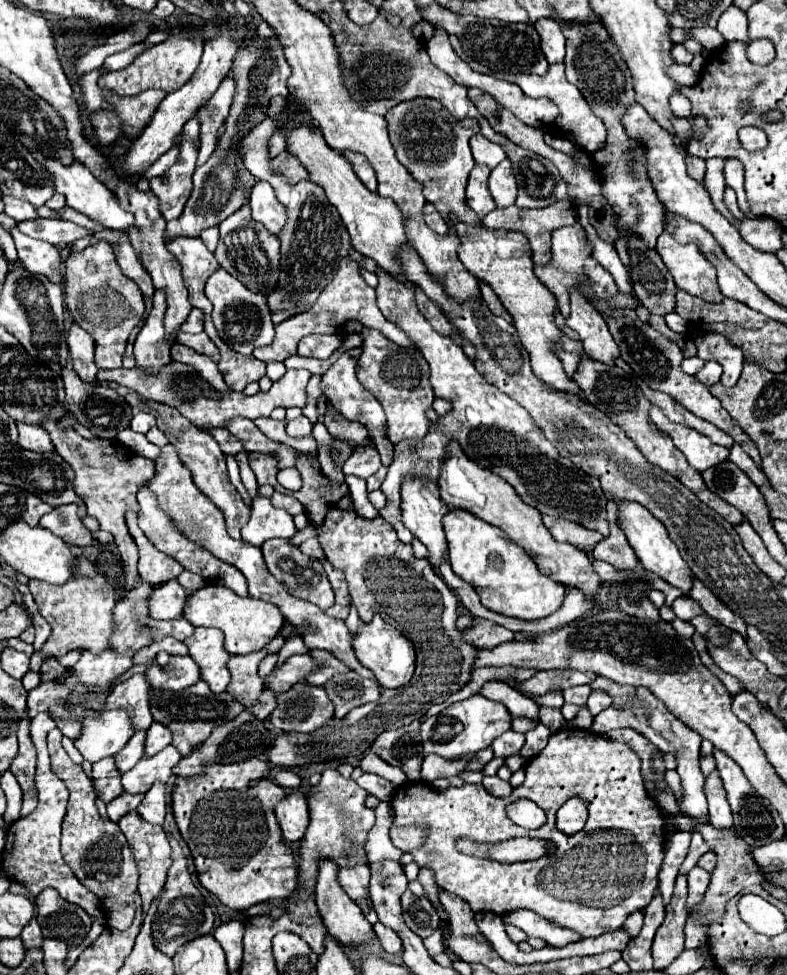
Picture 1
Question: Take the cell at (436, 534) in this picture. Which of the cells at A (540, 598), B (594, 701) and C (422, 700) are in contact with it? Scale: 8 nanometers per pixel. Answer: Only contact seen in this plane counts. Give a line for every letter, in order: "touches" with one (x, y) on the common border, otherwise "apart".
A: touches (445, 535)
B: apart
C: touches (430, 564)

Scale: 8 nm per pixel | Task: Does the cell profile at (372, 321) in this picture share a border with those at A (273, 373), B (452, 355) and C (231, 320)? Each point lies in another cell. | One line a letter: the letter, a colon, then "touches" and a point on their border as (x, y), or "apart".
A: touches (274, 361)
B: touches (392, 321)
C: touches (265, 345)

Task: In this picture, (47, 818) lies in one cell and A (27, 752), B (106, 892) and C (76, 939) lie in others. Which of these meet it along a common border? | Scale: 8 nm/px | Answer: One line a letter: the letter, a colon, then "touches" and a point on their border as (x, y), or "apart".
A: touches (34, 781)
B: touches (60, 848)
C: touches (66, 900)

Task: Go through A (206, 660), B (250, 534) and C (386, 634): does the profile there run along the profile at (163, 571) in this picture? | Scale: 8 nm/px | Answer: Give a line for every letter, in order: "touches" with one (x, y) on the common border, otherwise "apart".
A: apart
B: apart
C: apart

